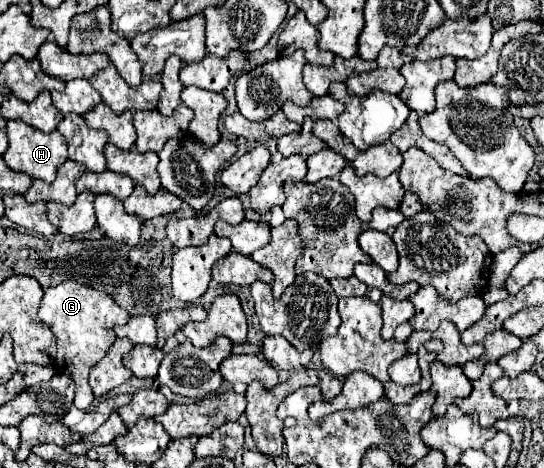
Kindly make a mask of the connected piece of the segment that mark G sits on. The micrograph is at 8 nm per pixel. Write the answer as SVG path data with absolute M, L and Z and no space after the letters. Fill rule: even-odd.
M66 280L58 286L46 288L42 304L38 308L38 318L48 322L58 340L58 370L72 376L76 384L74 406L80 410L88 410L94 402L94 394L88 386L88 372L102 356L108 352L110 344L114 344L116 334L112 330L114 324L126 324L128 312L122 310L106 292L94 290L86 284L78 284L74 280Z

